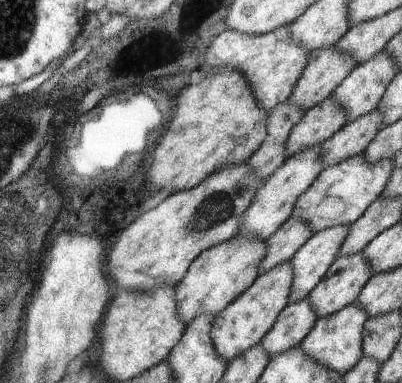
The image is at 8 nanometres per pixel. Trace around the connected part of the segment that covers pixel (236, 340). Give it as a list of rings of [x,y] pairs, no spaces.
[[[290,261],[278,264],[276,268],[261,273],[255,283],[238,299],[234,300],[230,307],[213,318],[214,326],[211,328],[211,340],[214,342],[216,352],[224,360],[227,360],[228,363],[232,362],[244,352],[259,346],[290,302],[294,278],[295,273]]]

